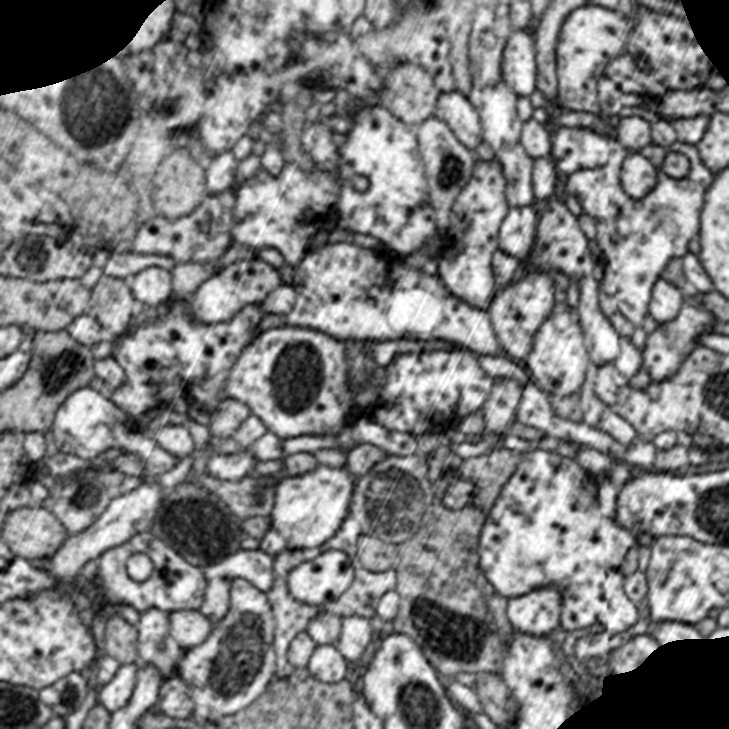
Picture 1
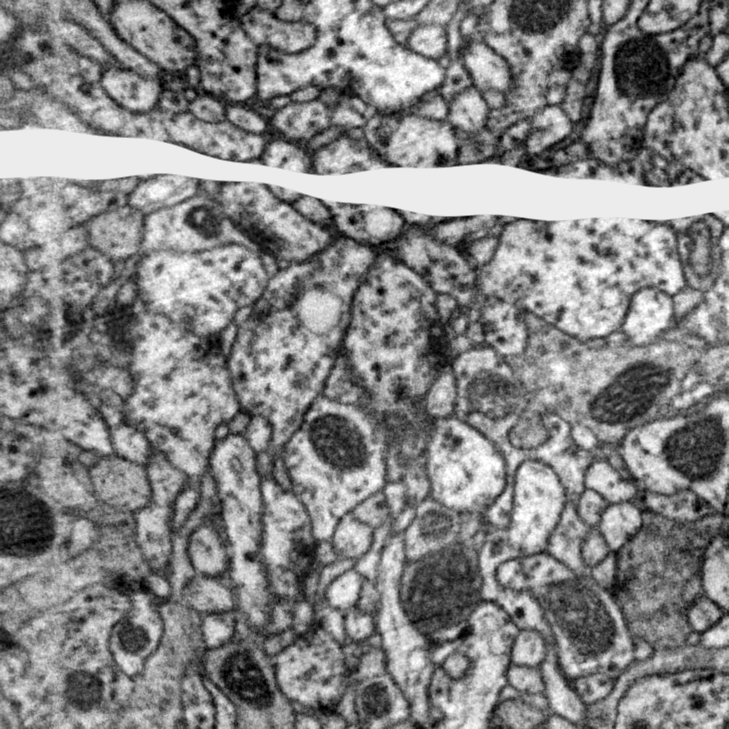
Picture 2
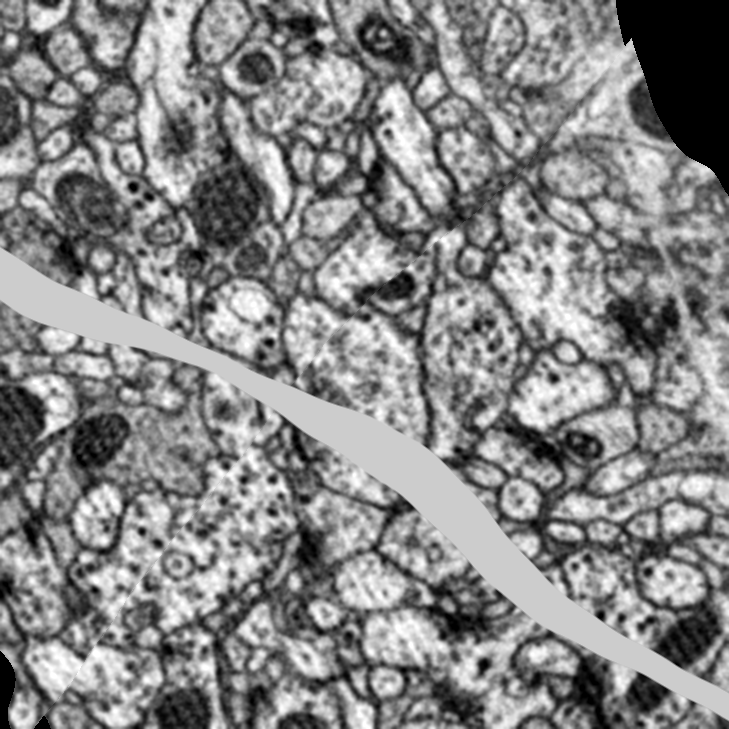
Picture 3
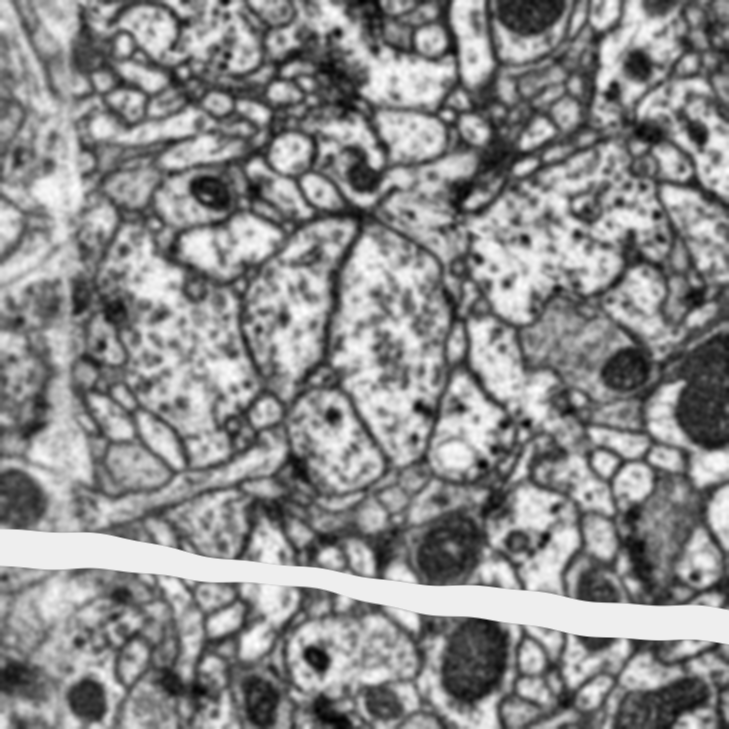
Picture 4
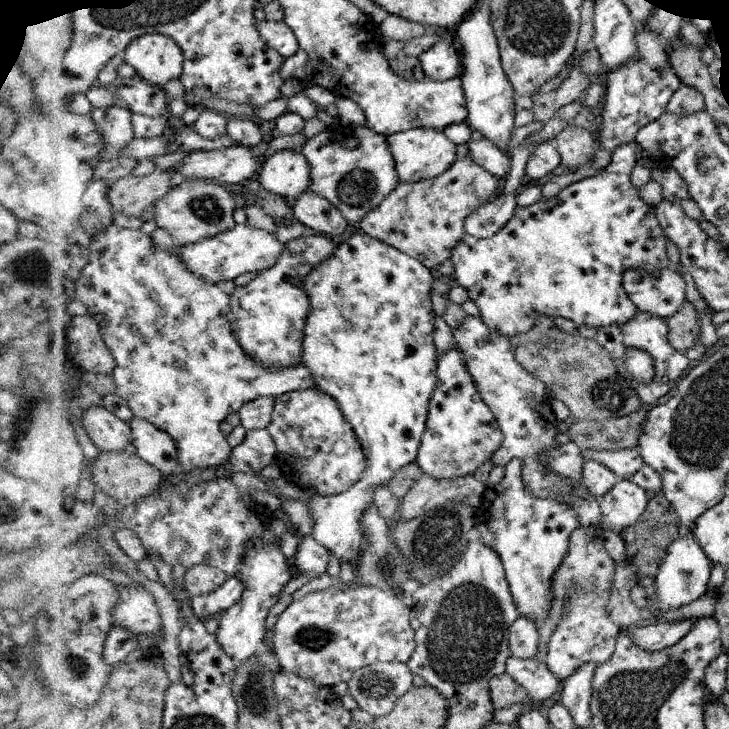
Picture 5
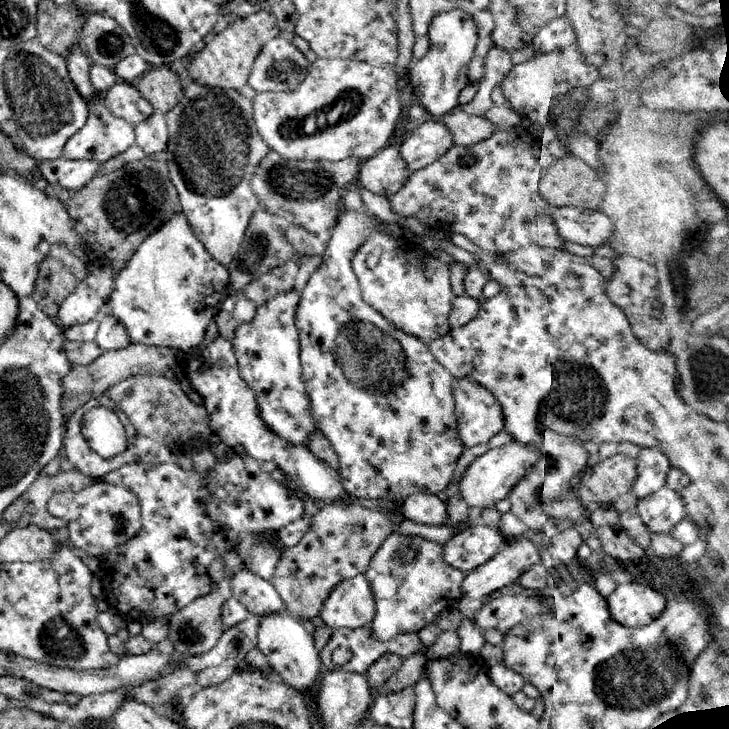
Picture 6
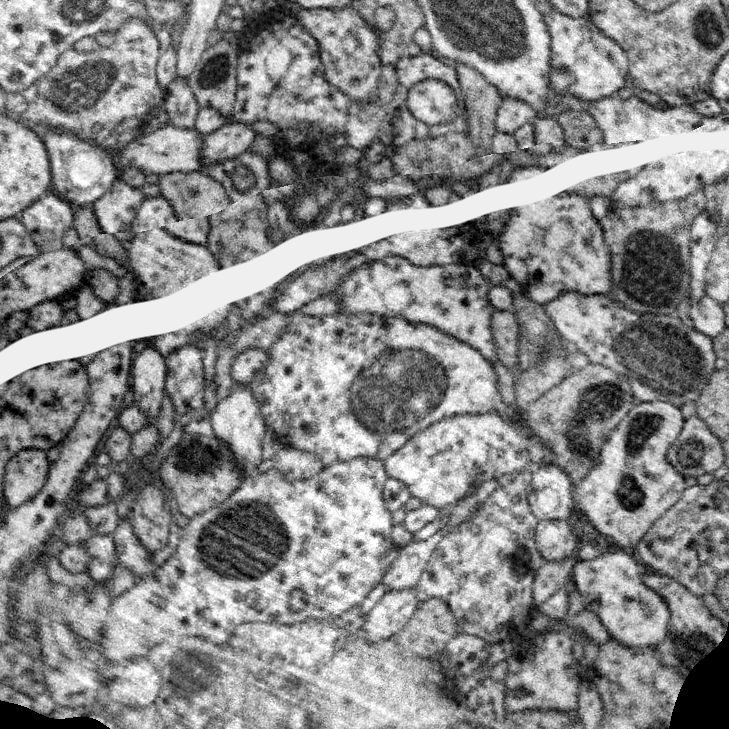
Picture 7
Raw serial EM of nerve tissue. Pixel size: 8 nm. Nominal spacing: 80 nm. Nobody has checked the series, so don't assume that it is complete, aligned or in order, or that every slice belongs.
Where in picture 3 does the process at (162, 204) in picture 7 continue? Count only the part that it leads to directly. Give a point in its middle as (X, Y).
(367, 581)

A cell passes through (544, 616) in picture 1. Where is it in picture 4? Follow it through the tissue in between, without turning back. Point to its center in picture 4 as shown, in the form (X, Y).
(635, 303)

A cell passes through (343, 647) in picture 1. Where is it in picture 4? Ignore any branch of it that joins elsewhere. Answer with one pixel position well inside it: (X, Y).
(632, 446)

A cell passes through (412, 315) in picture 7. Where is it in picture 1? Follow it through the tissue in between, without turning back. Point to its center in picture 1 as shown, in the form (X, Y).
(309, 510)

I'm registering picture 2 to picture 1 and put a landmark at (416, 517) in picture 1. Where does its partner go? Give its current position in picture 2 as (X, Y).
(515, 383)

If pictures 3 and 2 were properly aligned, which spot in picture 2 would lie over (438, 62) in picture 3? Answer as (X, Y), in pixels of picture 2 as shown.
(202, 650)

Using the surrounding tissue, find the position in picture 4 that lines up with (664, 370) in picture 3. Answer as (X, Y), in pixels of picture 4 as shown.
(103, 250)

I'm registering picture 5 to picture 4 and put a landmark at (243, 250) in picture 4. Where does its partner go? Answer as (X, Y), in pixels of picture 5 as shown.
(233, 264)

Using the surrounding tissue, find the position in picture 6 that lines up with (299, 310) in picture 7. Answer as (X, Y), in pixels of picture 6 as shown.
(351, 484)

